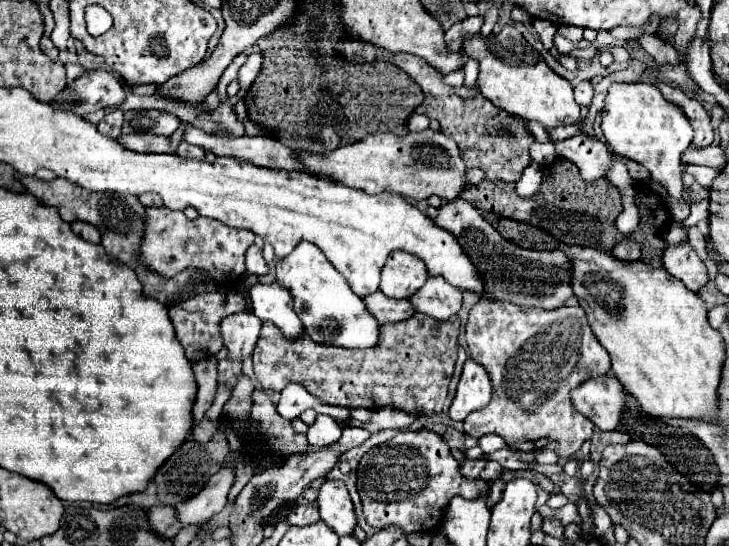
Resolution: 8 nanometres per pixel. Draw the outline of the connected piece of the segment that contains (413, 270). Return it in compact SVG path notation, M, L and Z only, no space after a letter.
M391 252L387 264L381 272L379 290L389 298L407 298L415 294L423 282L427 282L427 266L419 256L411 256L409 252Z

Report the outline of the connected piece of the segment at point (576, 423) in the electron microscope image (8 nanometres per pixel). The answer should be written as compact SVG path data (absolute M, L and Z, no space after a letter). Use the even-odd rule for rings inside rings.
M481 298L469 312L469 322L467 322L465 332L467 332L465 338L467 338L471 358L487 368L487 372L491 374L491 382L493 382L491 402L481 410L471 412L463 420L467 436L479 440L481 436L493 432L493 434L499 434L511 450L519 450L519 452L539 450L539 448L519 448L521 442L535 444L539 440L555 440L555 442L559 442L559 456L571 456L575 450L579 450L579 446L585 440L591 438L593 424L587 416L579 414L573 408L571 398L569 398L569 390L587 378L607 374L611 364L609 364L607 350L599 344L599 340L595 340L595 334L591 334L591 326L589 326L585 310L581 306L573 306L573 308L563 306L563 308L545 312L545 310L537 310L537 308L519 308L515 304L491 302L491 300ZM529 354L541 354L537 358L539 364L537 364L535 372L531 370L531 366L521 364L517 360L521 356L525 358Z

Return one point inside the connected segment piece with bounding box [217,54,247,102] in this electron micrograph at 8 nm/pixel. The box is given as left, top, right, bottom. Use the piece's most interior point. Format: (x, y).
(230, 74)

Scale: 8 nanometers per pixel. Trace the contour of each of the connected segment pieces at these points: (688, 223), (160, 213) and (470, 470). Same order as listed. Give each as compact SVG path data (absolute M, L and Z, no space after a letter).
M702 200L700 202L690 202L690 215L682 222L683 228L689 230L692 226L705 218L709 217L709 201Z
M147 208L145 236L141 242L141 262L159 272L165 278L175 276L185 268L205 270L211 278L225 282L235 282L245 272L245 250L253 244L255 234L251 230L229 228L211 218L187 220L183 212L161 208Z
M481 458L481 460L467 460L467 462L463 462L461 464L461 474L467 478L467 480L475 480L475 478L479 478L479 472L483 470L483 466L485 466L485 460Z

